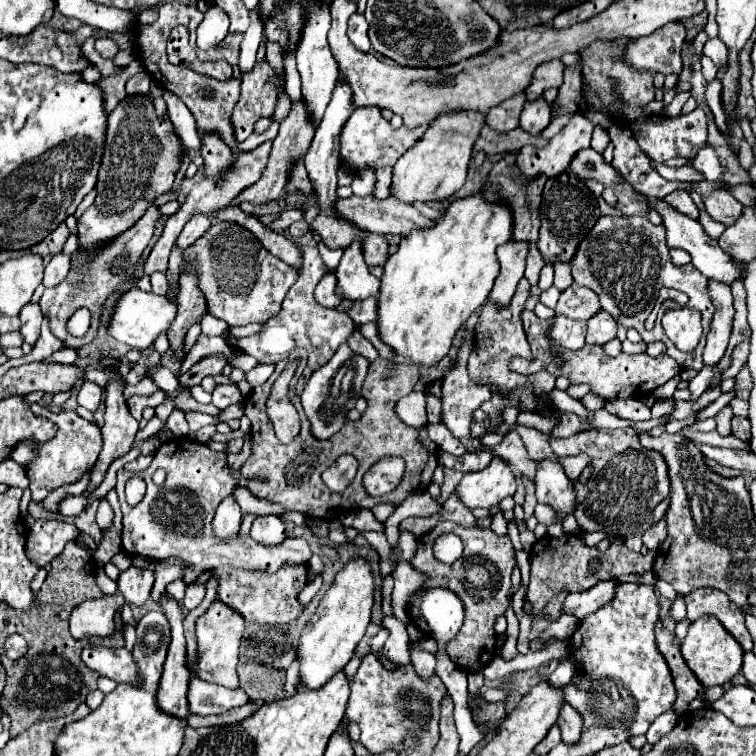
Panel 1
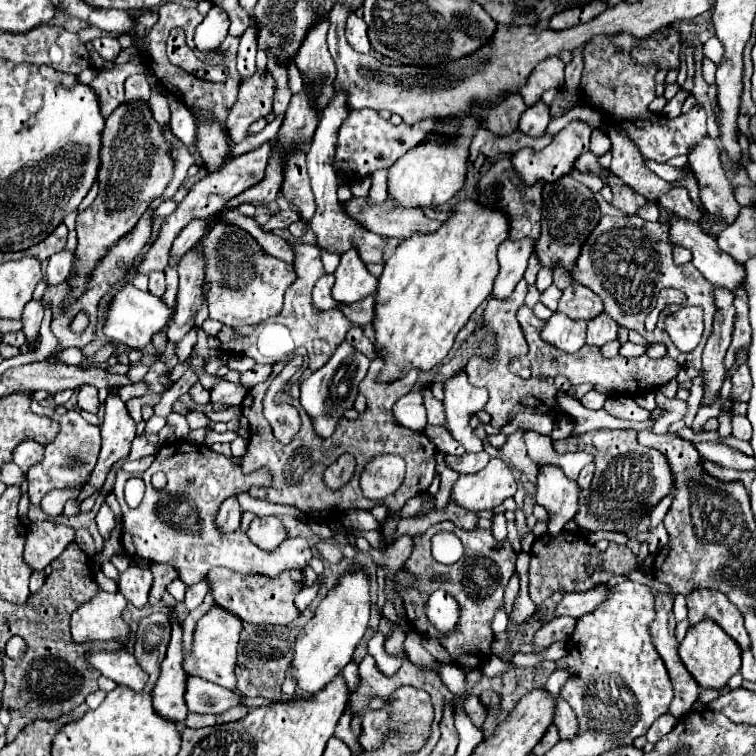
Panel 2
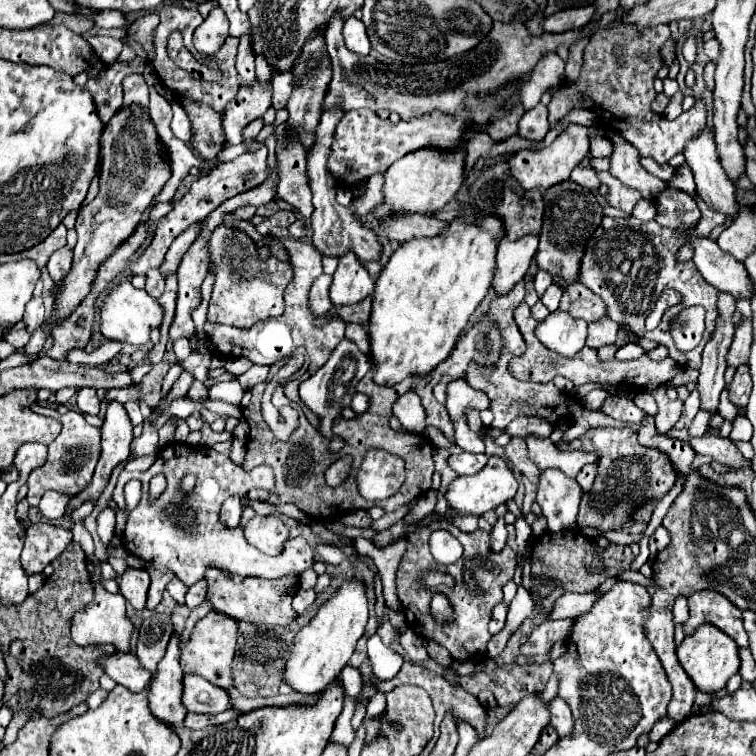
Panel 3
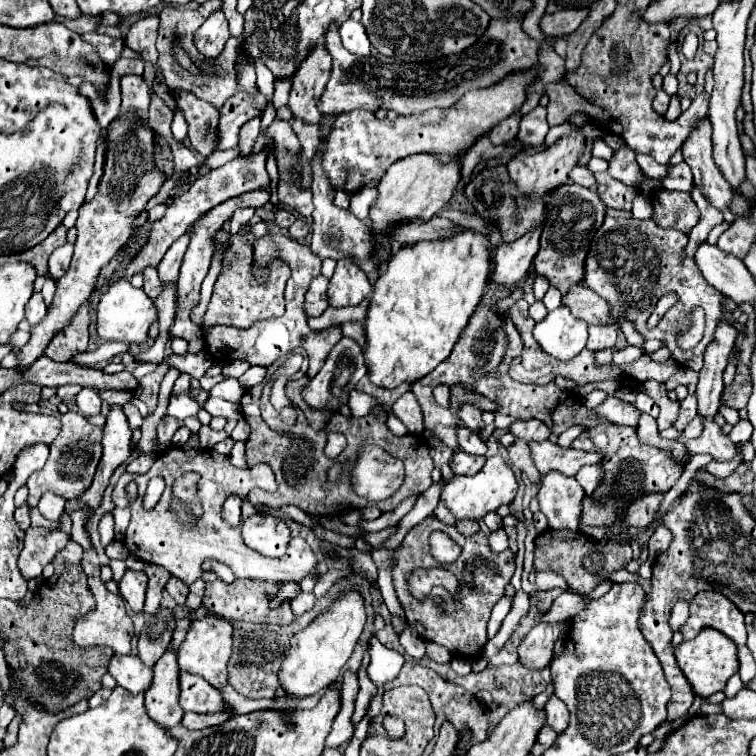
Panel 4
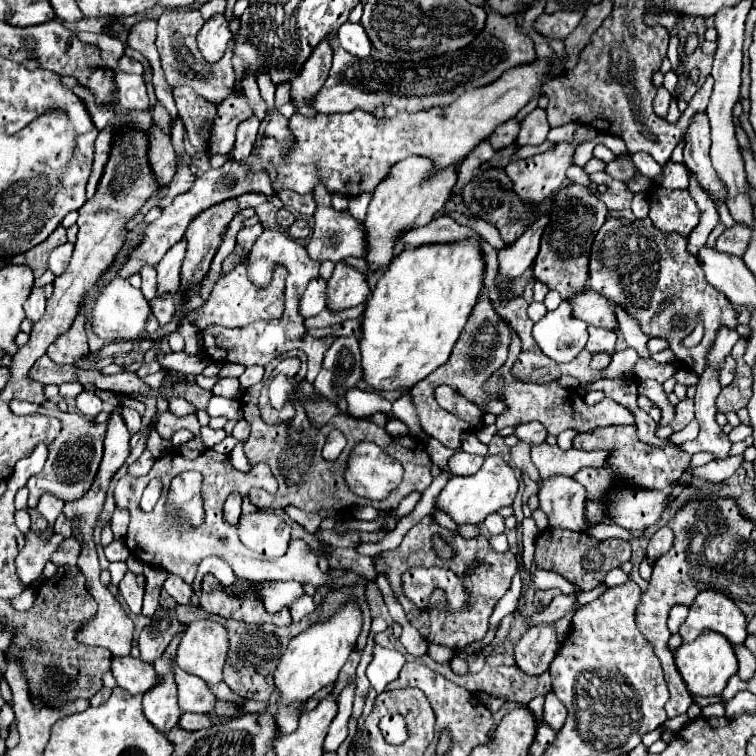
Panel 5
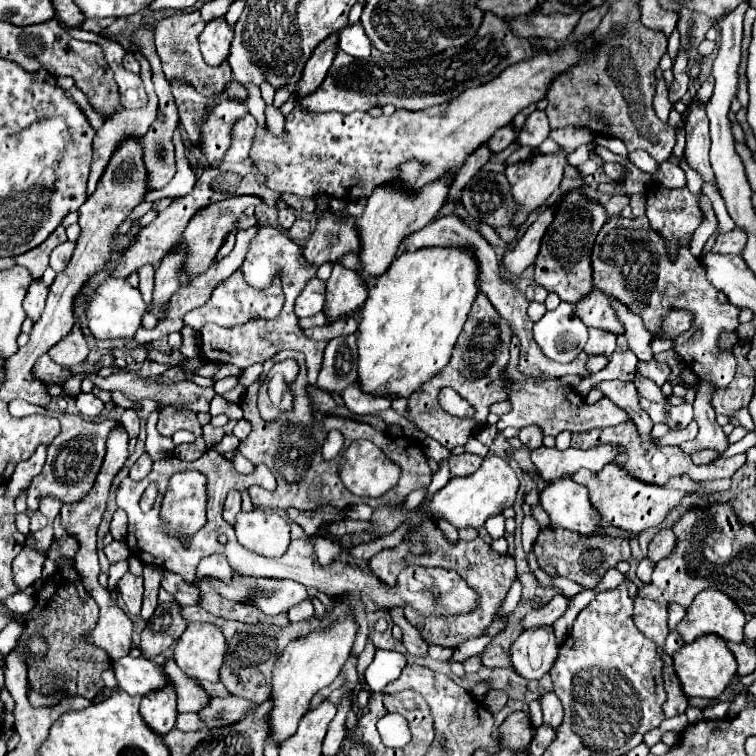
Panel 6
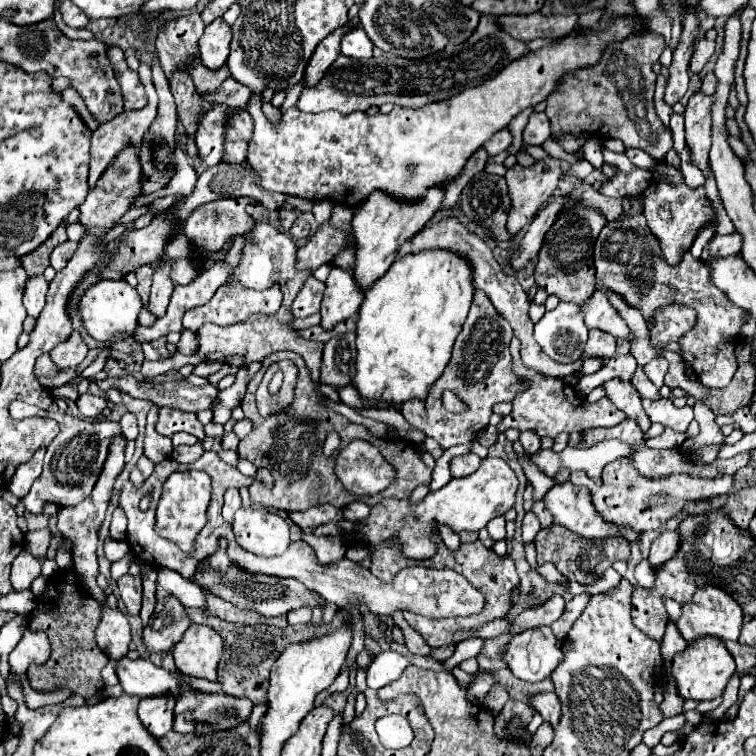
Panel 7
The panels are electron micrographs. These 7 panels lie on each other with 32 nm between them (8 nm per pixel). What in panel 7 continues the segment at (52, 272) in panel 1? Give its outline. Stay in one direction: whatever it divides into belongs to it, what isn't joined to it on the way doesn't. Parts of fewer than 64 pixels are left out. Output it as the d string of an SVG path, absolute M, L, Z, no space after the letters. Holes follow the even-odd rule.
M66 240L64 244L58 244L50 256L50 266L54 270L62 270L72 258L72 254L76 252L76 248L78 248L78 242L70 242L70 240Z

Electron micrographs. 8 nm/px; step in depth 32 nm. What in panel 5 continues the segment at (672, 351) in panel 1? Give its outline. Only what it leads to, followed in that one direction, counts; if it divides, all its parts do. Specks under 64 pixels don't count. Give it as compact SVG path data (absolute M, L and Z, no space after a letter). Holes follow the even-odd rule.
M608 218L604 222L592 244L588 286L606 296L612 304L622 306L628 314L636 316L642 330L648 332L650 338L666 338L676 358L696 374L702 374L708 366L708 352L712 350L716 332L722 326L738 326L736 308L726 300L722 292L706 282L696 256L692 256L686 248L686 240L678 234L668 236L664 232L658 232L650 222L630 222L626 218ZM664 302L668 304L662 308ZM668 308L678 314L688 312L692 316L690 326L696 326L698 318L702 316L704 338L700 340L700 344L692 348L682 346L682 340L690 330L670 332Z

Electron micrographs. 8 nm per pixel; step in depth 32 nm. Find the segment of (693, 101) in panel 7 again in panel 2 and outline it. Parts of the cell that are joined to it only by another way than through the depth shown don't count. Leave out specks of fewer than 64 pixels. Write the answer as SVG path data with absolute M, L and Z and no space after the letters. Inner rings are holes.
M704 136L704 140L700 140L700 144L692 144L692 152L688 152L688 166L694 172L694 178L700 188L700 200L706 206L706 210L716 216L722 216L726 224L732 224L740 212L740 204L734 198L734 186L728 182L726 170L720 162L720 150L710 136Z

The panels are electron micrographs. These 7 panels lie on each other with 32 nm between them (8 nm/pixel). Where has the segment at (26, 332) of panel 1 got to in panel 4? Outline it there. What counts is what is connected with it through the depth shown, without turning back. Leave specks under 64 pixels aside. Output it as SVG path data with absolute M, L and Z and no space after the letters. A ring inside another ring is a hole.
M34 292L32 298L30 298L28 304L26 304L26 320L28 320L32 326L36 326L36 324L44 318L44 314L46 314L44 298L42 298L40 292Z

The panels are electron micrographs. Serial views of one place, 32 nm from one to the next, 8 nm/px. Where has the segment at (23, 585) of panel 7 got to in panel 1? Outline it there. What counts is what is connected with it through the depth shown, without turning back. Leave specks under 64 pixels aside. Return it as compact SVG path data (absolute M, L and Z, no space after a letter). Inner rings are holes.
M36 520L28 532L26 556L38 568L52 562L70 541L76 540L78 528L58 520Z

